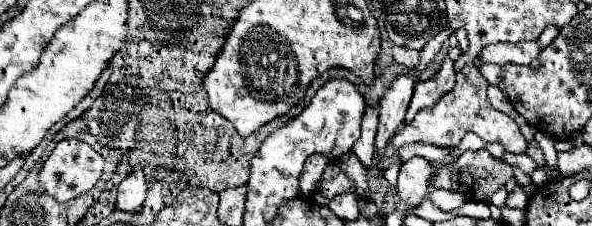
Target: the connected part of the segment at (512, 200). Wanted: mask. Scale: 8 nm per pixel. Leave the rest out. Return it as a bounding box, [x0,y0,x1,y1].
[507,188,527,208]

